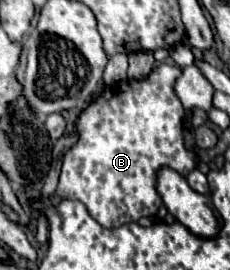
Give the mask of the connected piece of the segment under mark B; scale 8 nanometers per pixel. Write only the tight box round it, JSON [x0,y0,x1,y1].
[56,64,198,228]

